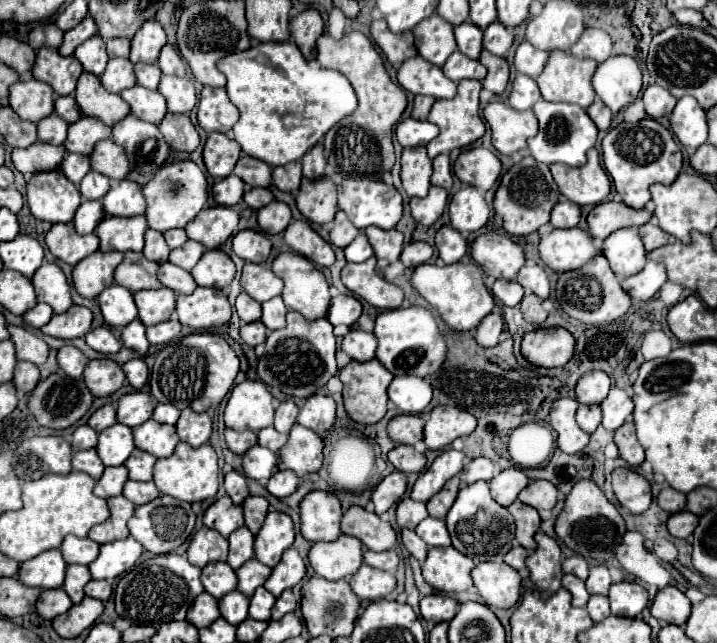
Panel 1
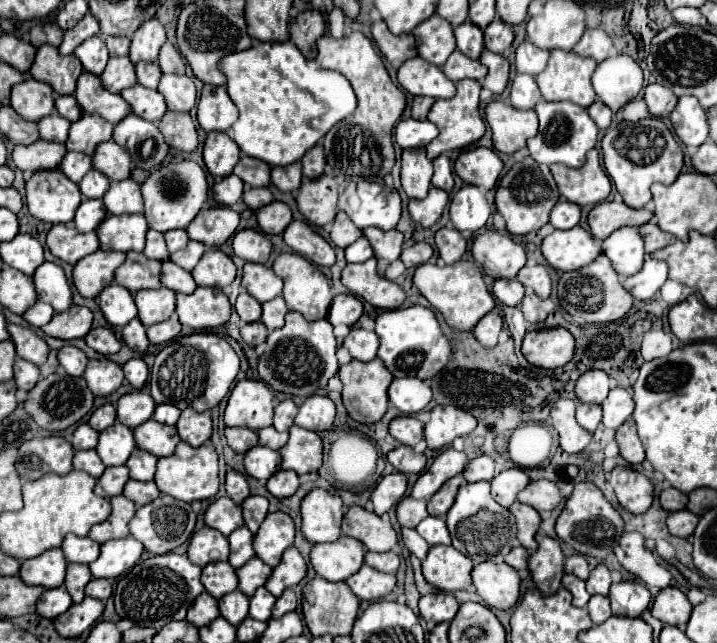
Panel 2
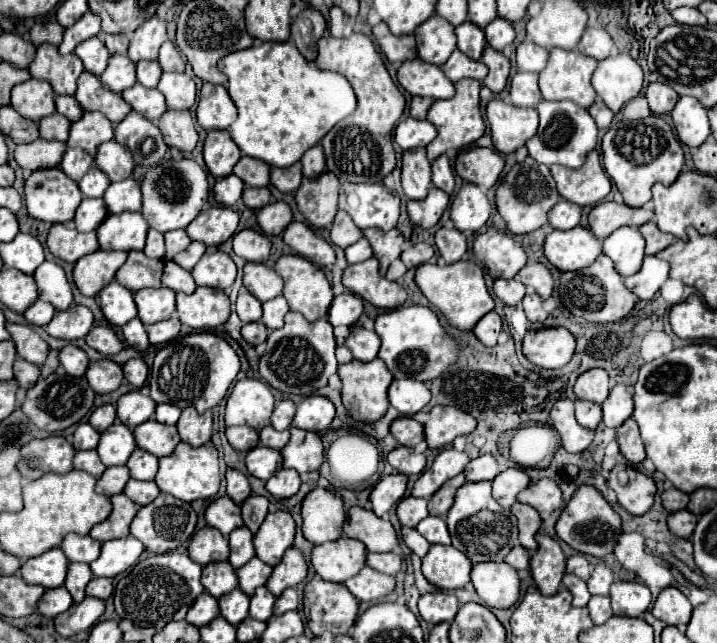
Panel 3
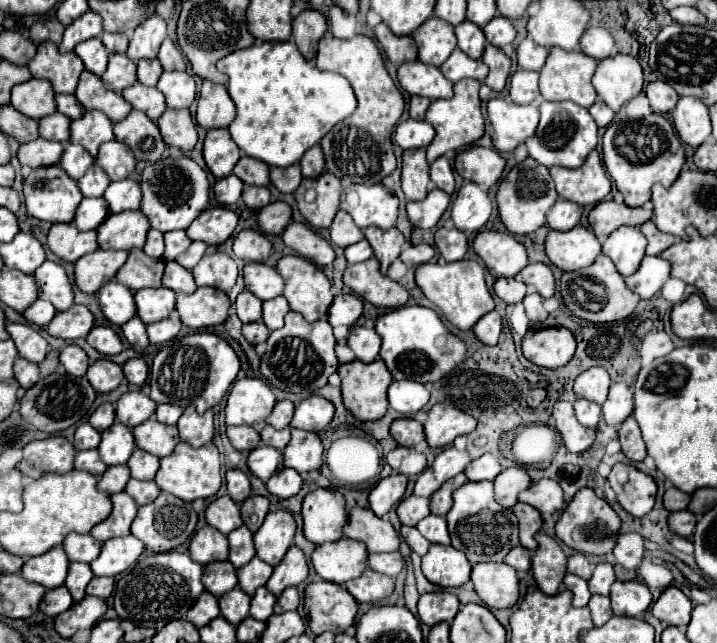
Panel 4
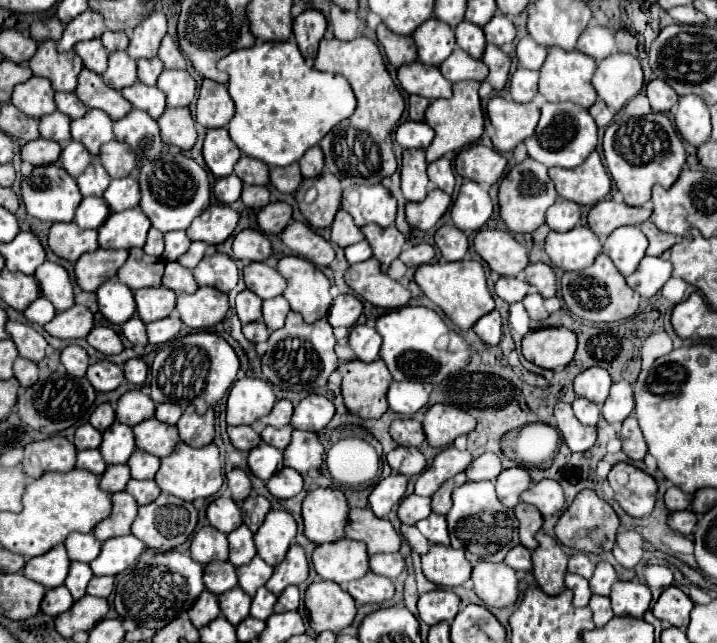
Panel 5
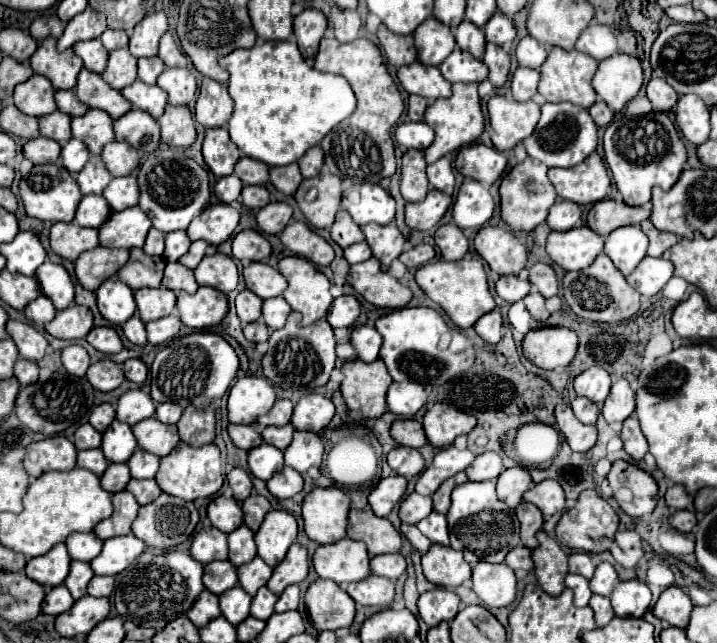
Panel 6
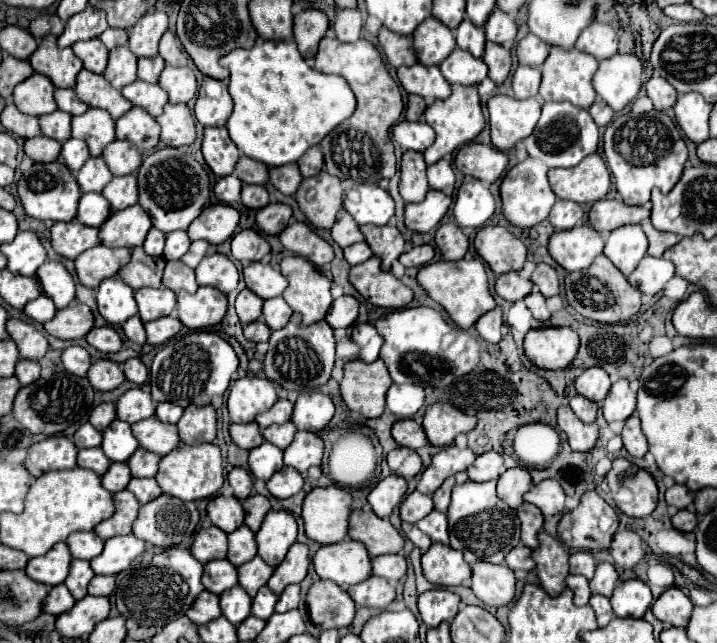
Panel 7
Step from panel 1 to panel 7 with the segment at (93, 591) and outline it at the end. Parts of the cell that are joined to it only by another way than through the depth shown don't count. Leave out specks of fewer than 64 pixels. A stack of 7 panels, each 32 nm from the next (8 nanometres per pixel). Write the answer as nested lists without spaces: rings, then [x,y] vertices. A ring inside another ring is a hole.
[[[94,576],[88,584],[88,594],[92,596],[110,596],[112,590],[116,588],[116,578],[114,576]]]

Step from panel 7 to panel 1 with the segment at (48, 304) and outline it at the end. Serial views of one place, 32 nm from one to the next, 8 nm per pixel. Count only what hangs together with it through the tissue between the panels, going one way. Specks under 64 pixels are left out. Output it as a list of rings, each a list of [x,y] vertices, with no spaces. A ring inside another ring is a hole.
[[[36,304],[34,308],[30,308],[22,318],[26,320],[26,324],[28,326],[32,326],[32,328],[42,328],[44,324],[48,324],[50,322],[50,318],[52,318],[52,308],[48,306],[48,304]]]

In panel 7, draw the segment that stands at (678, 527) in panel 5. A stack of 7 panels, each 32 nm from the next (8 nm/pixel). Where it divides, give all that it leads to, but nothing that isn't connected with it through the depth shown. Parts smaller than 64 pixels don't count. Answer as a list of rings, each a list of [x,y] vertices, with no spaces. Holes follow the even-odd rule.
[[[678,510],[672,516],[672,524],[680,532],[694,532],[694,528],[698,526],[698,514],[692,512],[692,510]]]

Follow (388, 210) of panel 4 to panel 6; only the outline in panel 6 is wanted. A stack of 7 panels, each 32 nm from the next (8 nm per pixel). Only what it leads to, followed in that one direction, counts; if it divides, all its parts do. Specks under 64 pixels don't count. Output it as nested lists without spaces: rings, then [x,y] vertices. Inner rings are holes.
[[[358,184],[344,192],[342,206],[358,226],[376,222],[386,226],[394,218],[394,198],[378,184]]]

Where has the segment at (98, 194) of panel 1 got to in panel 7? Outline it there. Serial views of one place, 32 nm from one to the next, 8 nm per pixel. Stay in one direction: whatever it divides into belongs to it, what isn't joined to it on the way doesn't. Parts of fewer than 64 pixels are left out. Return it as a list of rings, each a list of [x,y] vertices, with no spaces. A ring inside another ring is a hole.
[[[88,158],[88,162],[76,172],[76,180],[82,192],[102,192],[102,188],[112,180],[112,172],[108,170],[106,162],[98,158]]]

